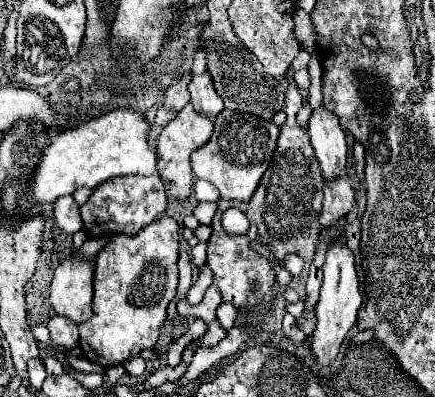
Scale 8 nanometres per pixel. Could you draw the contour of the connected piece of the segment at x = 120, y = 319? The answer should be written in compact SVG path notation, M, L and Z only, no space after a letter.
M163 216L135 236L113 236L97 254L93 316L79 324L79 346L87 360L109 368L155 346L167 306L177 296L177 248L179 226Z

